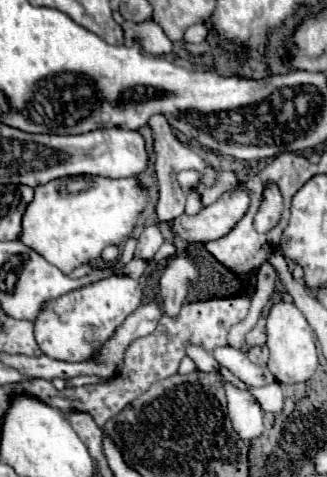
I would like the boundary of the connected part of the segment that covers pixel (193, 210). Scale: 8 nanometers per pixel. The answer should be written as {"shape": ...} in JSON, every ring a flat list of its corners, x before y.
{"shape":[[190,190,188,192,188,200,186,200,186,214,198,214,200,212,200,194,198,194,198,190]]}

